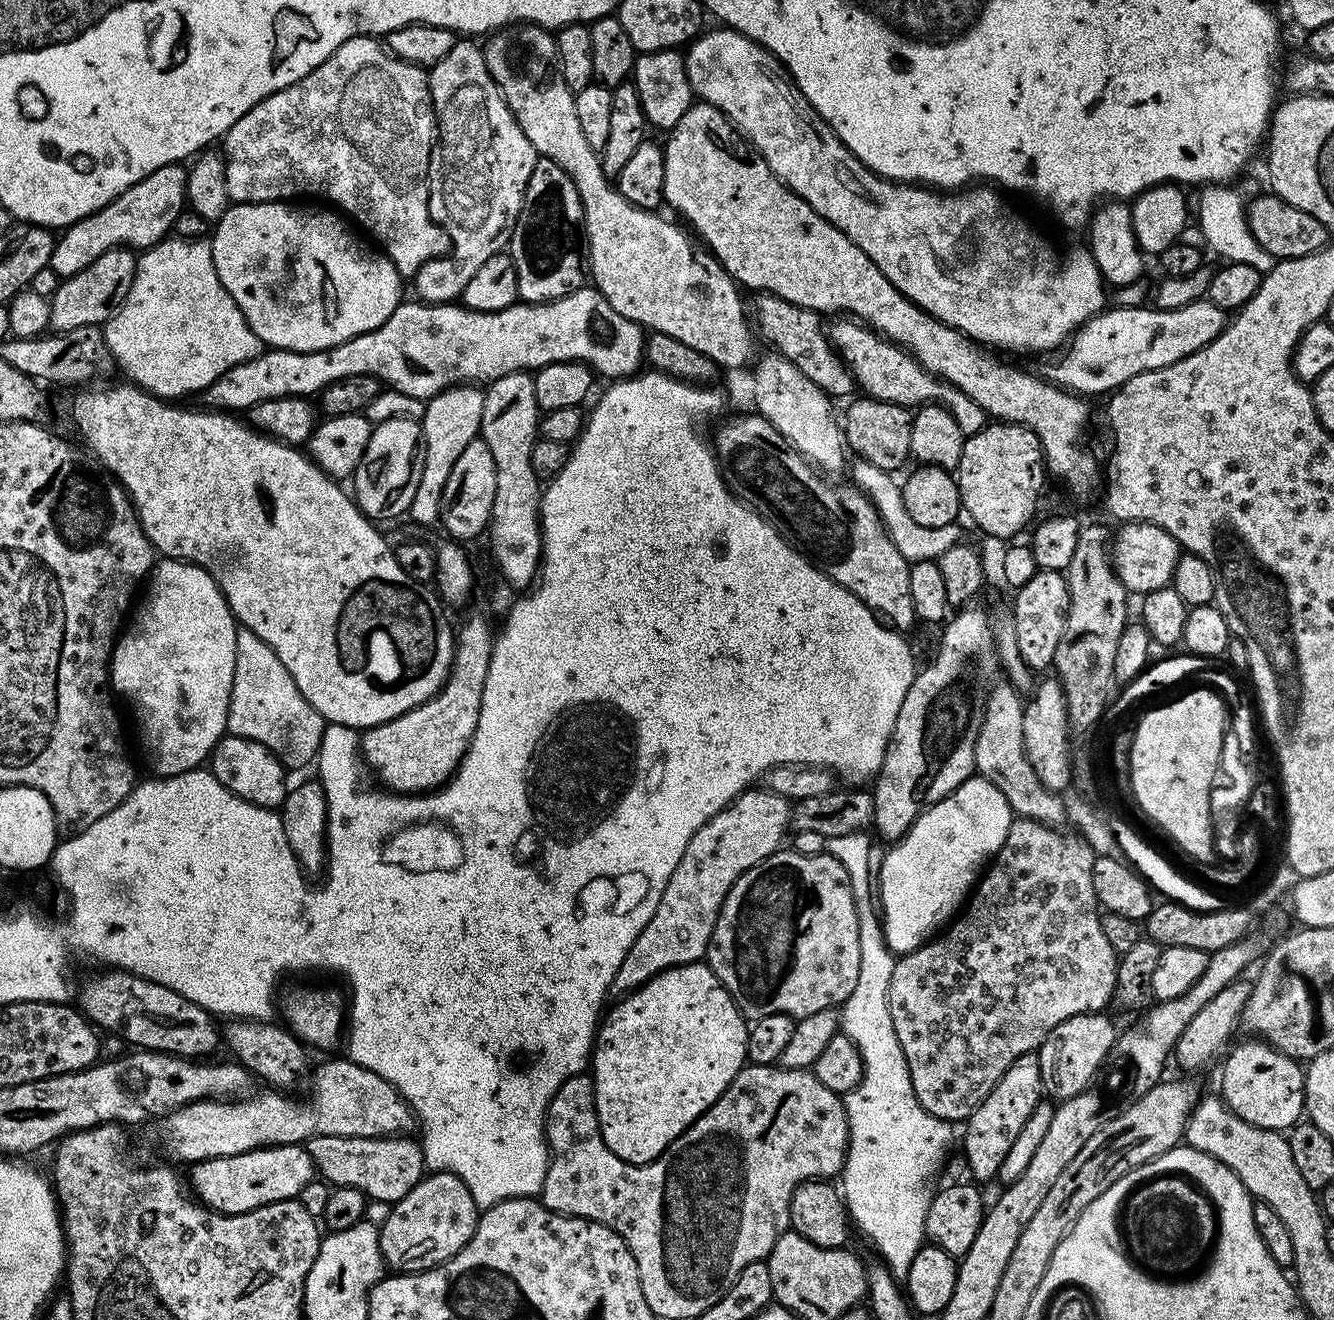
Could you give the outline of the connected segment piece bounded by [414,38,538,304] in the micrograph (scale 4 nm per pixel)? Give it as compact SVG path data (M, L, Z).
M457 39L454 50L428 72L436 114L428 205L433 224L442 228L450 241L448 255L426 262L414 277L417 297L429 304L446 304L463 297L466 282L478 274L482 262L509 247L512 228L524 205L524 191L538 159L492 80L484 48L472 40Z

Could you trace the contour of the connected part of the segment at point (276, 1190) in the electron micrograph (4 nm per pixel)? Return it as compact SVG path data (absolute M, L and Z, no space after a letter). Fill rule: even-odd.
M303 1143L278 1144L267 1148L255 1148L233 1156L203 1160L191 1165L190 1172L192 1172L192 1188L196 1191L195 1199L204 1207L214 1212L224 1212L227 1216L249 1212L258 1206L266 1206L274 1202L295 1200L299 1197L302 1186L306 1186L314 1178L312 1159Z

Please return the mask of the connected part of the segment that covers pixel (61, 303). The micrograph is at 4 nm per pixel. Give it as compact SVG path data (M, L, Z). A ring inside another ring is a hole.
M111 248L106 254L99 256L86 270L61 279L55 292L50 297L48 306L48 322L56 332L69 332L78 326L94 324L103 326L117 312L126 294L130 294L130 286L136 273L137 253L130 248Z

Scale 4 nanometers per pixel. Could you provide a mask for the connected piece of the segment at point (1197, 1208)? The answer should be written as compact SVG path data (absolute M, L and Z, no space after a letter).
M1169 1174L1154 1179L1152 1198L1147 1182L1129 1194L1122 1209L1122 1236L1133 1261L1139 1262L1142 1252L1148 1252L1148 1261L1143 1267L1149 1273L1164 1278L1184 1278L1195 1273L1206 1257L1219 1249L1219 1219L1220 1215L1199 1187L1179 1175Z

